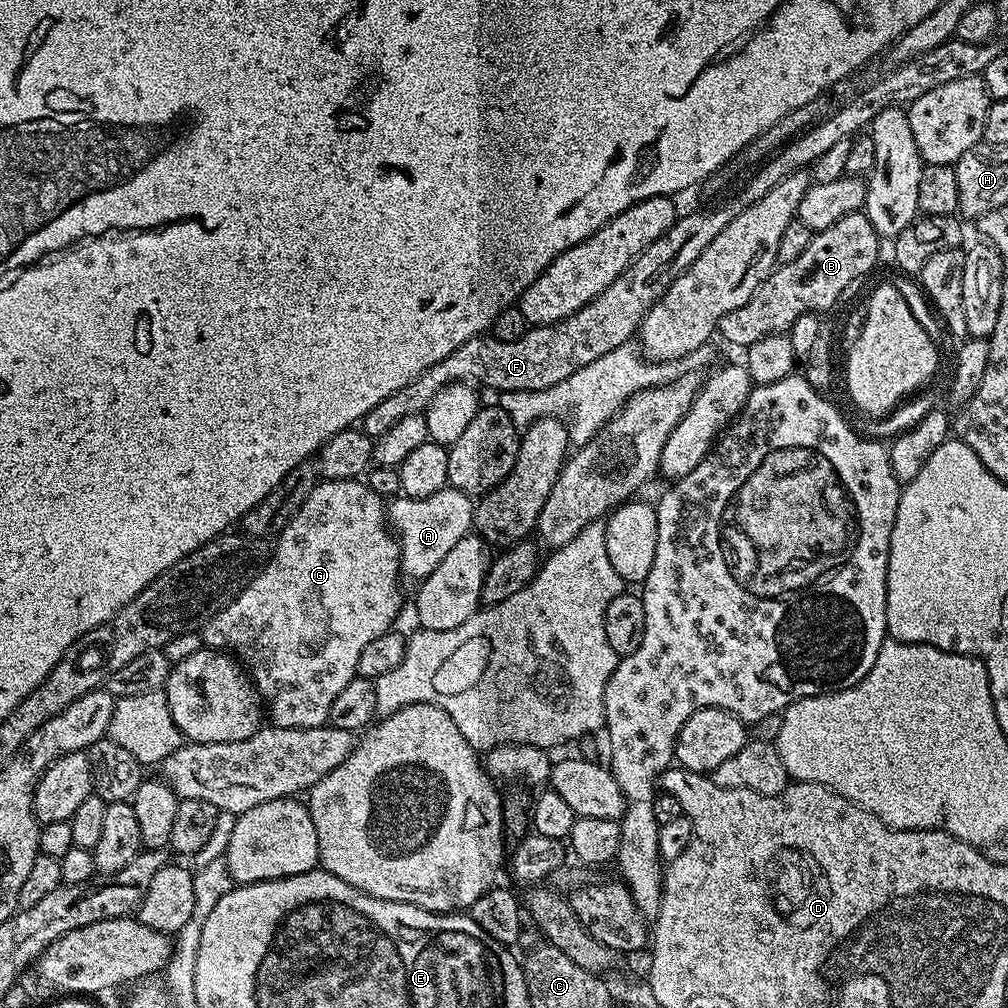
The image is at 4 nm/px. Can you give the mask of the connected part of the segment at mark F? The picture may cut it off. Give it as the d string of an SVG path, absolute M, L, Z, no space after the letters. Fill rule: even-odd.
M953 38L942 42L940 46L935 46L934 50L914 58L913 61L906 62L900 68L888 70L881 80L874 81L865 92L858 93L853 100L846 101L833 116L828 114L816 120L811 127L792 137L775 155L761 163L755 169L757 172L745 182L744 189L740 192L740 202L732 200L729 204L720 204L717 208L706 209L705 212L688 212L685 216L683 213L674 222L674 226L670 226L670 230L666 230L666 234L662 234L662 238L650 242L650 246L646 246L646 250L642 250L642 254L638 254L638 258L634 258L630 262L630 266L626 270L622 270L622 274L618 274L618 278L614 278L614 282L610 282L610 286L606 286L606 290L602 290L602 294L598 294L598 298L586 302L586 306L582 306L582 310L578 310L553 324L537 324L529 327L528 332L522 334L522 338L518 338L514 342L502 342L494 339L490 334L481 334L462 342L462 346L458 346L449 356L442 358L442 362L427 368L421 376L414 378L414 382L406 382L406 386L402 386L402 390L394 390L394 394L390 394L390 398L382 398L382 402L378 402L378 406L374 406L374 410L370 410L364 416L363 432L375 438L384 434L390 426L394 426L402 418L406 418L410 414L423 413L434 398L434 394L438 394L438 390L442 390L448 384L457 382L471 382L476 386L485 384L486 387L493 388L493 393L496 394L537 392L538 390L546 390L550 386L558 386L558 382L570 378L570 374L582 370L582 366L590 366L590 362L598 362L598 358L602 358L602 354L610 354L610 350L618 350L618 346L629 343L639 333L640 323L644 321L649 310L662 298L662 294L666 294L669 286L692 265L694 258L698 258L698 254L702 254L702 250L706 250L706 246L710 246L710 242L714 242L714 238L718 238L718 234L722 234L722 230L726 230L726 226L739 214L741 208L748 208L754 202L758 202L758 198L770 194L770 190L774 190L774 186L778 186L782 182L782 178L807 169L818 158L822 158L822 154L826 154L826 150L830 150L836 143L852 140L861 135L865 129L872 125L874 118L882 110L912 104L918 98L922 98L922 94L927 94L928 91L935 90L938 86L946 86L946 82L958 82L958 78L981 75L998 53L998 48L994 45L995 43L992 42L975 44Z

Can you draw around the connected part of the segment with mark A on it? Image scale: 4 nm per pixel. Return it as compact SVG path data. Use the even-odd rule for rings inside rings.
M445 486L442 490L429 496L417 498L400 494L389 499L386 504L386 519L395 535L397 544L400 546L401 573L405 577L413 576L413 581L416 582L426 579L436 569L438 562L442 562L442 558L446 558L446 553L456 545L458 538L467 536L473 531L473 511L473 497L451 486Z

